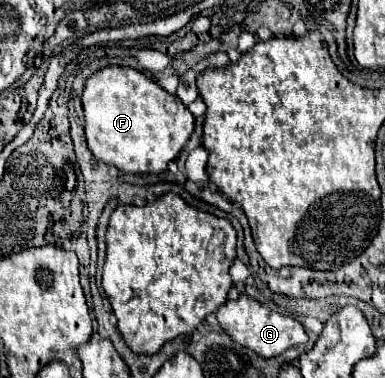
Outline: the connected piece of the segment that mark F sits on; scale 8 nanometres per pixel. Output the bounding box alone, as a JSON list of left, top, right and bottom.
[81,67,193,173]

